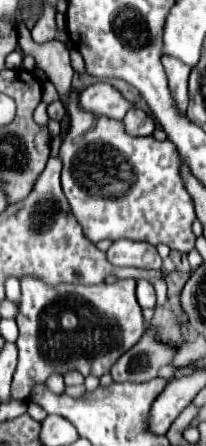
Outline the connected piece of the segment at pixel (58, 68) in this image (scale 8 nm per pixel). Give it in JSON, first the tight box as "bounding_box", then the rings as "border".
{"bounding_box":[20,25,72,101],"border":[[[20,25],[20,47],[26,55],[32,55],[36,59],[36,67],[46,71],[48,79],[56,85],[60,93],[60,101],[66,101],[66,95],[72,85],[72,65],[70,65],[70,53],[62,41],[48,41],[48,43],[34,43],[30,37],[30,31]]]}

